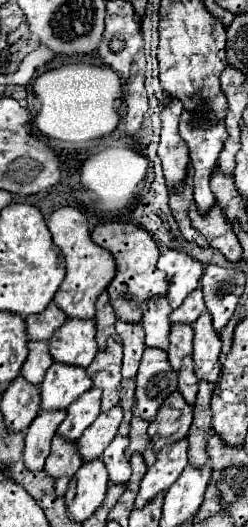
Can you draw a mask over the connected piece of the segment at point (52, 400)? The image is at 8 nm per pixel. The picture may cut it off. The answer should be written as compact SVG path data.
M54 362L44 382L40 384L40 410L52 412L52 410L66 410L76 398L80 398L84 392L92 388L90 376L82 368L76 366L64 366Z

